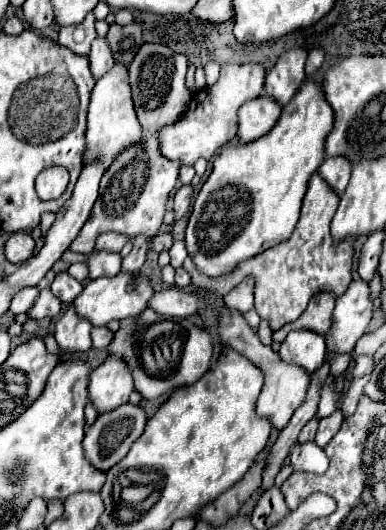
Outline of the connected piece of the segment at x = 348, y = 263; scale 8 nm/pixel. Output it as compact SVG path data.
M316 172L310 182L308 190L302 202L300 220L292 232L292 236L286 242L280 242L278 246L250 258L248 262L238 264L238 268L222 278L208 278L200 274L194 268L192 258L188 256L184 260L186 272L192 276L190 286L194 290L208 290L218 296L226 296L236 284L240 284L244 278L254 278L254 296L256 296L256 310L262 320L268 320L274 330L282 328L288 322L294 322L308 306L310 298L316 292L332 292L334 296L340 296L346 292L346 286L352 282L352 244L354 240L344 240L340 244L334 244L330 236L330 222L334 218L334 212L338 208L338 194L330 190L330 186L320 178Z

